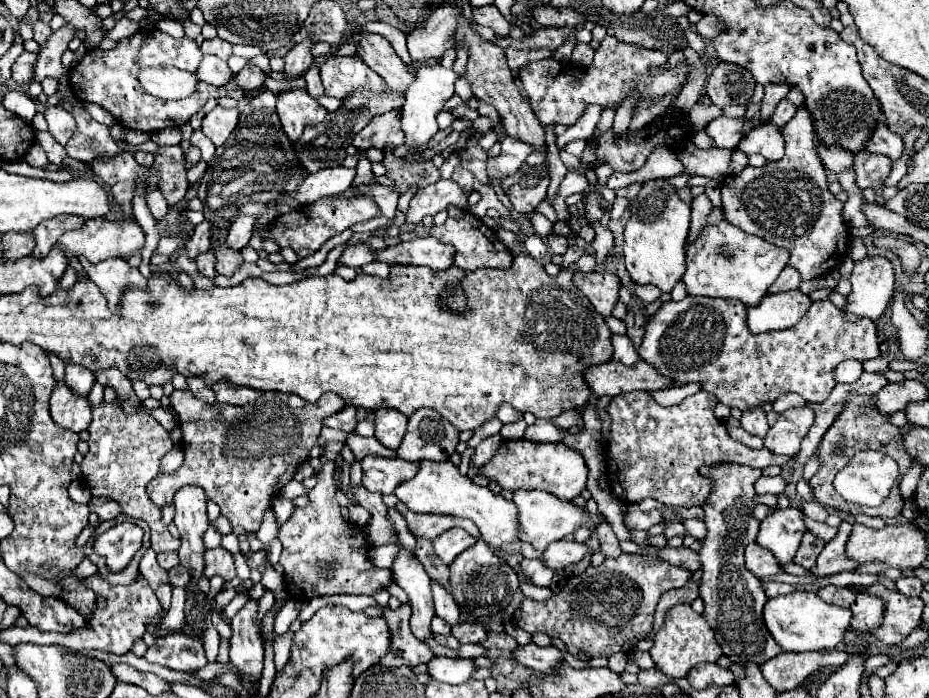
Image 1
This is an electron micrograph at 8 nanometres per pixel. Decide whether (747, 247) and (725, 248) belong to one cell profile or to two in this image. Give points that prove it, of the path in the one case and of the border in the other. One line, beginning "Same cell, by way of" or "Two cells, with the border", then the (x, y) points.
Same cell, by way of (736, 245)

